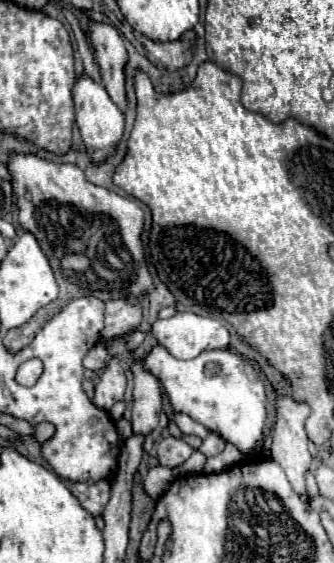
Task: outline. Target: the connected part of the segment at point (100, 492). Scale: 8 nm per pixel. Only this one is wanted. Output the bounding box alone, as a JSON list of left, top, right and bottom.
[73,478,111,516]

